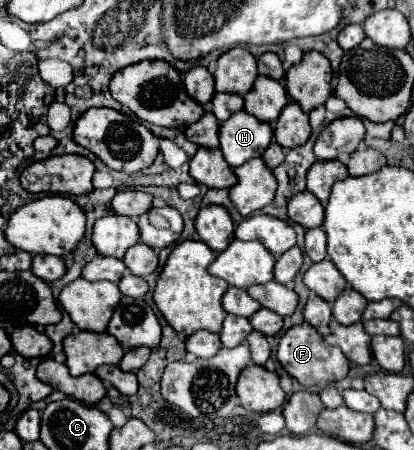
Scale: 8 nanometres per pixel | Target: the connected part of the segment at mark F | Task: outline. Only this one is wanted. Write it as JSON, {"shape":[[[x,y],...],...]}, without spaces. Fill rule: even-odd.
{"shape":[[[303,322],[299,326],[289,328],[281,340],[279,340],[279,348],[277,348],[277,358],[281,362],[281,366],[305,388],[313,386],[313,384],[321,384],[321,382],[339,382],[347,376],[351,362],[345,358],[345,354],[335,348],[329,346],[315,328],[311,328],[311,324]]]}

